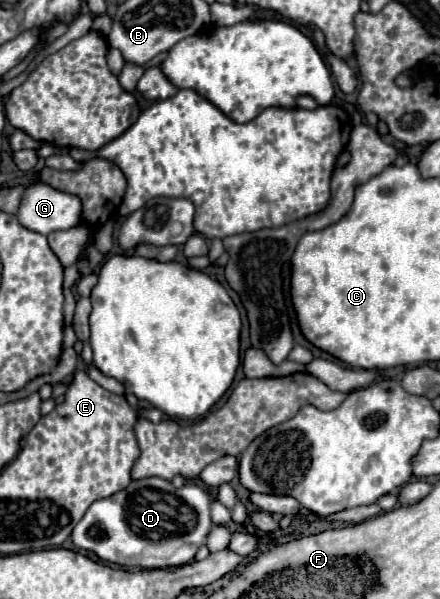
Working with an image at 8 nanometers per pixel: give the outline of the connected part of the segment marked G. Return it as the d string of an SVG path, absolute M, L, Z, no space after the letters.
M47 183L27 185L17 211L19 223L41 235L75 227L81 215L83 205L77 195L59 191Z

